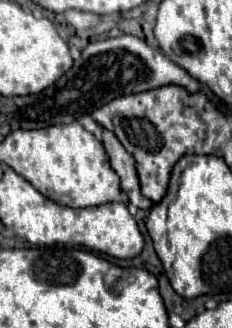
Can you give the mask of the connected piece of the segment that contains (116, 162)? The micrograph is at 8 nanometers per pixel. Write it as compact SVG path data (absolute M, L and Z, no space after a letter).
M103 129L103 145L111 159L111 167L121 177L121 189L127 193L129 201L139 209L151 209L153 203L147 197L143 197L139 189L135 159L125 151L125 147L119 143L115 133L111 133L109 129Z

